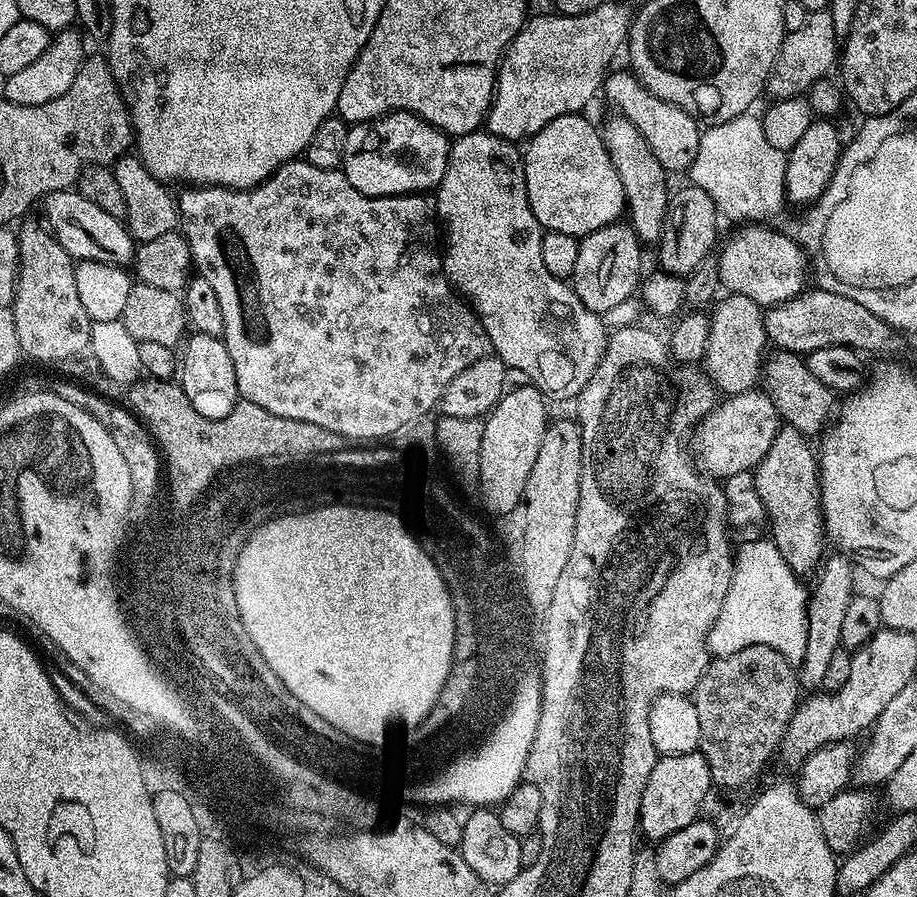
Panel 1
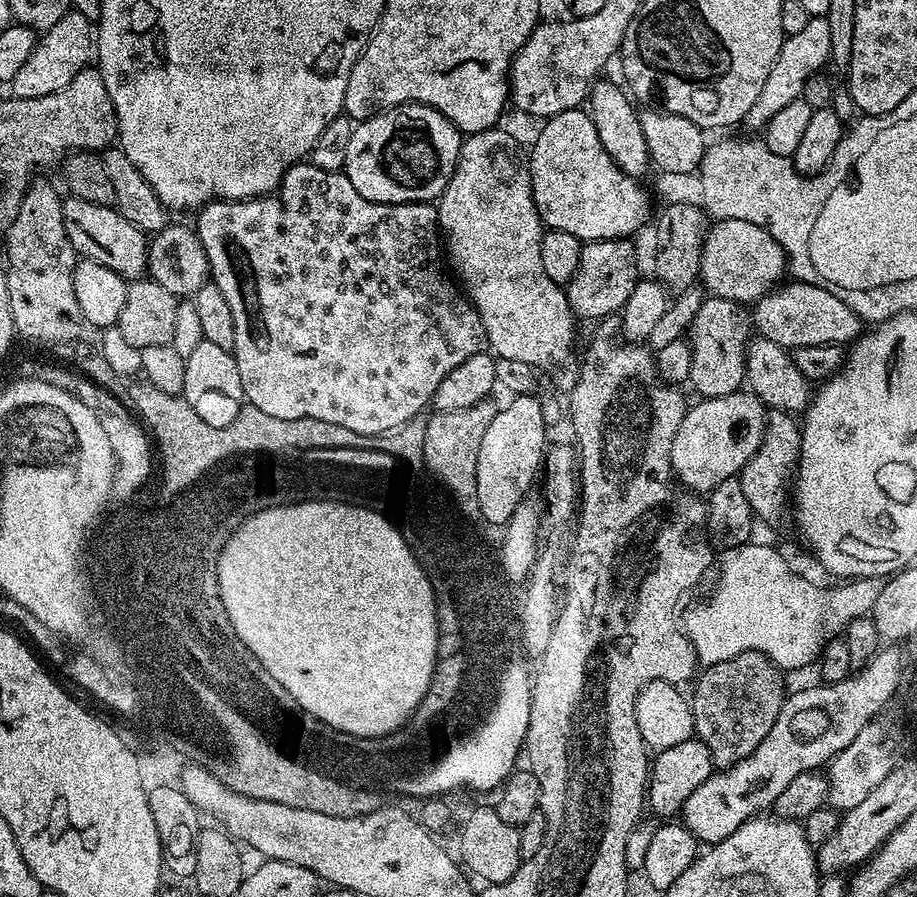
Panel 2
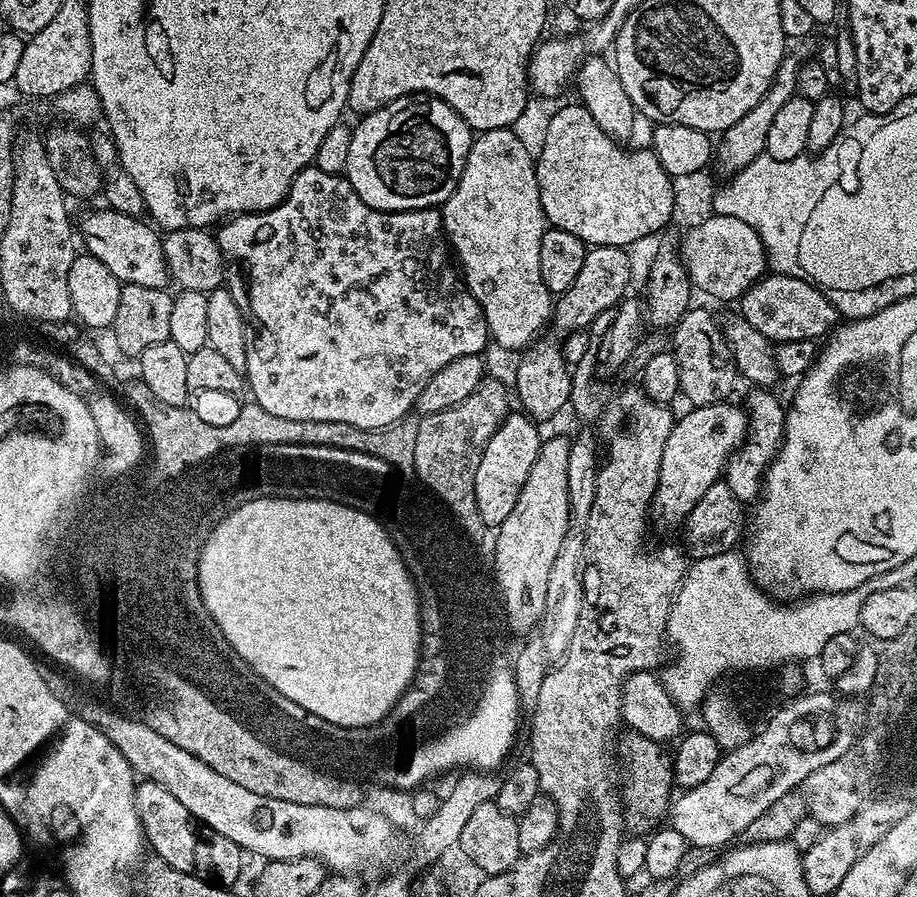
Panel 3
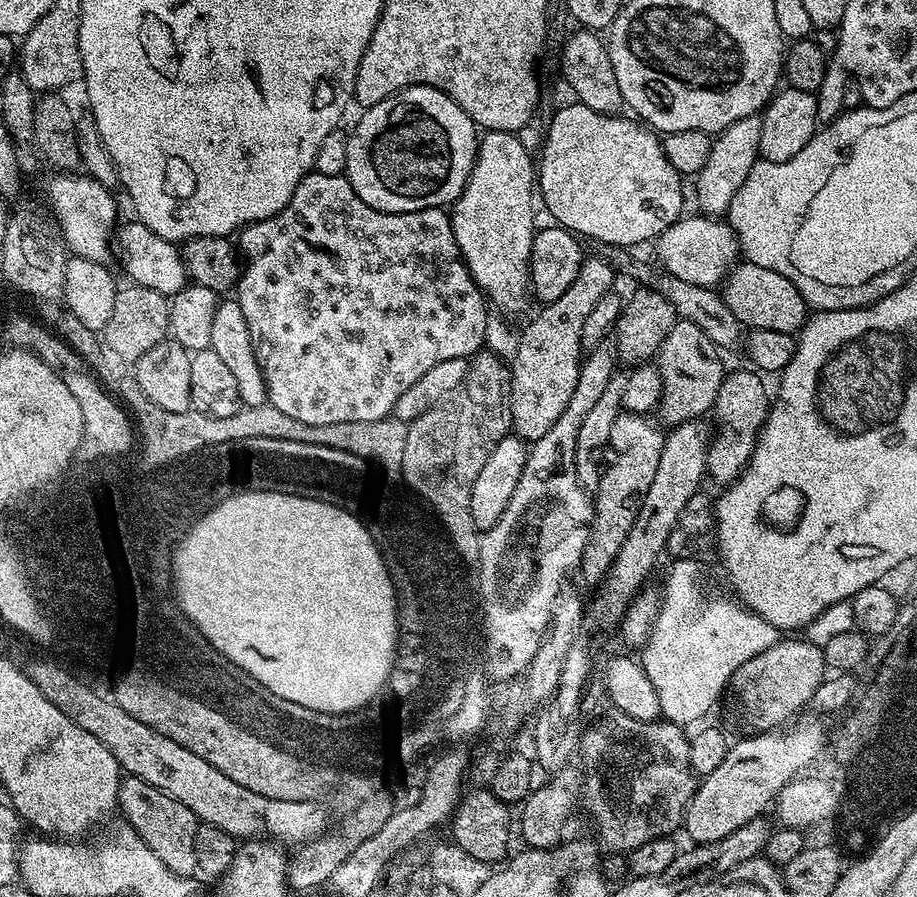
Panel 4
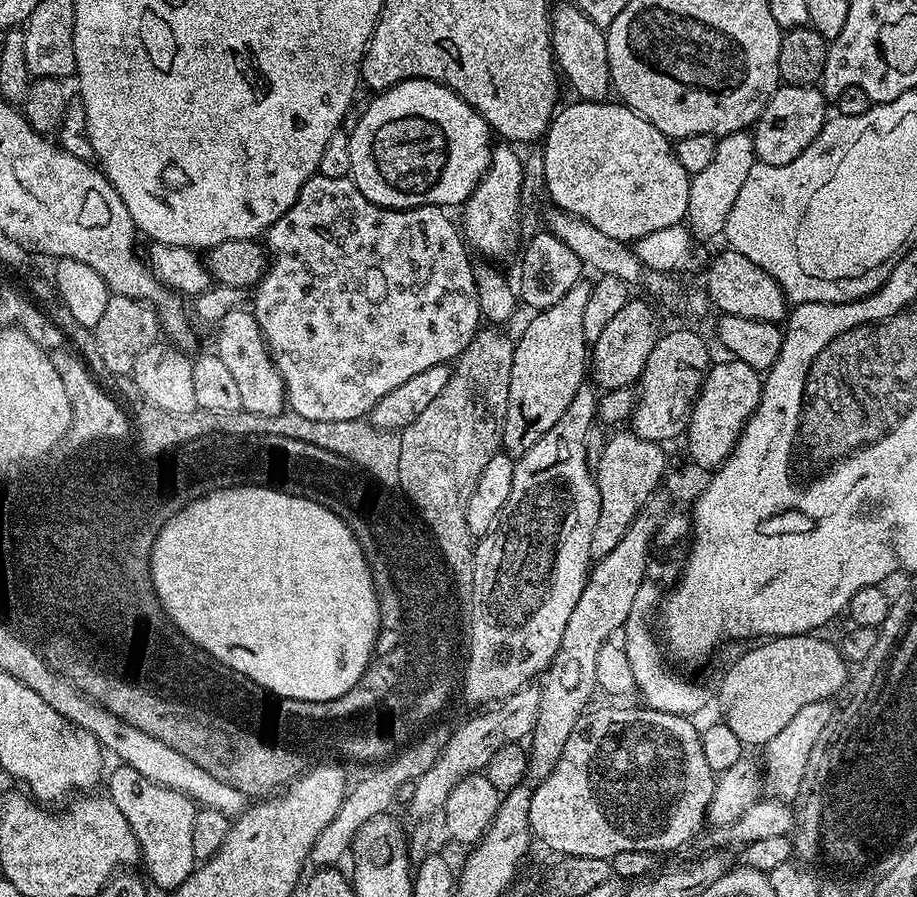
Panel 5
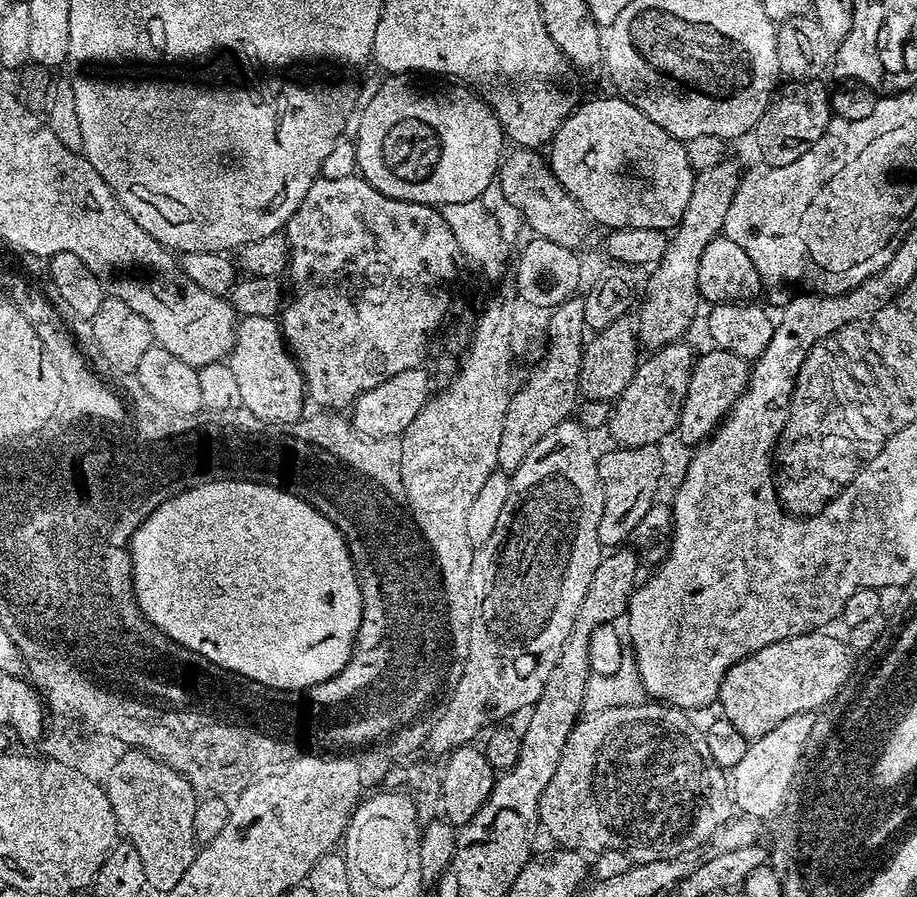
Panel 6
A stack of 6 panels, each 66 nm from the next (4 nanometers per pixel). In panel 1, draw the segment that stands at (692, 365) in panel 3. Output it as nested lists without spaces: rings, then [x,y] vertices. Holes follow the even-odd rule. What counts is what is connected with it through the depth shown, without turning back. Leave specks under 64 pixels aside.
[[[728,294],[723,298],[725,300],[720,300],[710,312],[709,338],[702,359],[702,368],[713,385],[725,397],[730,397],[753,391],[757,387],[770,341],[764,325],[765,309],[742,294]]]

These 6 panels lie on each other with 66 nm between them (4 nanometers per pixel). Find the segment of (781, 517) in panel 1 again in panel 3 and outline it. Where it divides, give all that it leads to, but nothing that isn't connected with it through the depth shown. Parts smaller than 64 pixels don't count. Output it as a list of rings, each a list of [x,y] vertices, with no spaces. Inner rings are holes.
[[[764,386],[751,389],[748,396],[746,411],[748,413],[748,435],[743,444],[728,458],[724,468],[722,480],[730,486],[730,490],[741,502],[752,502],[759,497],[764,482],[764,474],[772,461],[776,459],[776,452],[780,443],[784,441],[785,405],[780,405],[778,397]]]

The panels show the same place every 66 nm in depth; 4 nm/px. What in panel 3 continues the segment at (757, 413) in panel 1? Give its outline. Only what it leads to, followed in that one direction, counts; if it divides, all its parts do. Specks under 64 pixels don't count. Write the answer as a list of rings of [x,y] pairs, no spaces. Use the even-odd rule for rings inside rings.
[[[733,402],[707,404],[701,408],[692,408],[684,417],[677,419],[670,430],[670,438],[666,438],[666,446],[662,446],[662,466],[658,470],[658,486],[654,490],[654,498],[650,509],[650,524],[654,529],[664,532],[667,528],[679,529],[687,516],[703,494],[714,486],[724,475],[728,458],[744,443],[748,435],[748,413]]]

